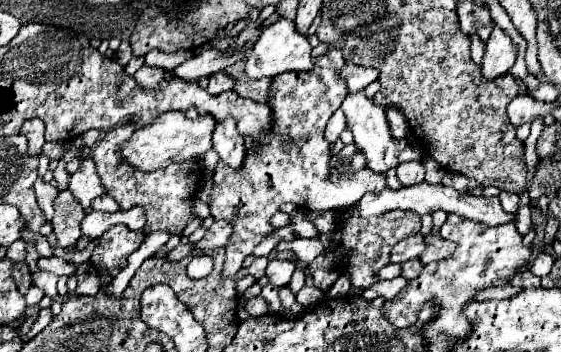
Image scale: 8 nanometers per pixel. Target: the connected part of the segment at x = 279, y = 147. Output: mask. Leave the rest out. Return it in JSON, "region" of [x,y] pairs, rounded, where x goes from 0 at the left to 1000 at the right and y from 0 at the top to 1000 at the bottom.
{"region":[[[569,125],[558,136],[554,159],[558,199],[547,210],[497,210],[487,222],[480,295],[490,358],[462,392],[465,438],[440,438],[430,483],[412,483],[390,460],[380,489],[380,551],[373,568],[376,614],[383,625],[415,631],[415,665],[401,699],[398,790],[419,784],[430,767],[433,733],[451,722],[451,705],[490,659],[483,614],[501,580],[522,574],[551,597],[622,591],[640,574],[647,551],[672,551],[690,534],[690,500],[654,477],[622,511],[586,506],[586,403],[576,392],[576,369],[619,273],[619,239],[604,216],[615,170],[608,148],[586,125]]]}

